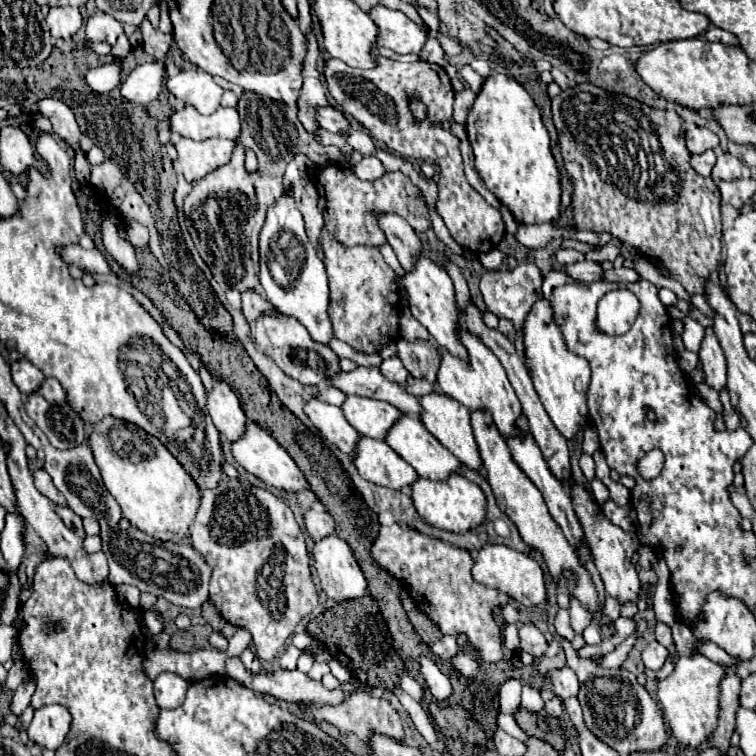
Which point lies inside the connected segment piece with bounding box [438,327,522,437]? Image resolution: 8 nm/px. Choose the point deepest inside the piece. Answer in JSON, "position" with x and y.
{"position":[479,382]}

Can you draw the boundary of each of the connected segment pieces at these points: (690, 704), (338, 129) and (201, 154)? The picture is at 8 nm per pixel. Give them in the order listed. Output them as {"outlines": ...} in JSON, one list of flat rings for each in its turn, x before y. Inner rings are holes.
{"outlines":[[[680,655,672,675,658,681,658,701,664,717,670,725,670,733,678,743,688,747,700,745,712,735,718,721,718,683,724,675,724,667,706,659,704,655]],[[326,107,326,109,320,109,318,111,318,123,326,129,326,131,330,131,330,133,338,133,338,135,348,135,348,131,350,131,350,121,344,117,344,113,342,111,338,111,338,109,330,109,330,107]],[[180,139,176,143,178,157,182,163,182,173,186,181,194,183,208,175,210,171,226,165,232,157,236,141,230,139,206,139,206,141,192,141]]]}

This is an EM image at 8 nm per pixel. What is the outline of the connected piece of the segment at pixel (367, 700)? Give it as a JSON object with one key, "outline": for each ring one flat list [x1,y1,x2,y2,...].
{"outline":[[358,693,354,697,348,697,338,707,330,707,330,705,312,707,312,705,308,705,308,707,304,707,304,711,312,713,314,719,322,719,322,721,336,725,344,733,354,733,354,735,358,735,358,739,364,739,364,741,374,731,378,731,386,737,392,737,396,741,404,741,404,729,402,729,402,723,400,723,400,715,392,709,392,705,386,699,376,699,376,697,370,697,370,695,364,695,364,693]]}

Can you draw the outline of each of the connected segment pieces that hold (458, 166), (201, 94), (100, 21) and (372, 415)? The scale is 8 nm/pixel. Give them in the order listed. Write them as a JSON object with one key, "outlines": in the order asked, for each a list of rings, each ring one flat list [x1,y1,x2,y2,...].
{"outlines":[[[378,57,376,69,354,69,340,59,328,59,324,65,324,77,330,95,344,107,346,113,360,121,376,141,384,141,390,151,402,157,434,161,440,167,442,177,438,179,436,209,458,245,470,249,472,253,486,253,500,243,504,237,502,215,468,185,462,171,462,155,458,147,460,139,450,131,428,125,428,119,414,123,408,111,408,95,418,93,420,99,428,105,428,117,452,119,454,91,442,67,428,61,398,63,386,57]],[[198,67,180,71,178,75,170,77,166,81,166,87,176,99,182,99,186,105,196,107,202,115,210,115,212,111,216,111,224,93,224,89,214,83,212,75]],[[94,13,90,19,88,19,88,25,86,25,86,41,90,43,108,43,108,45,114,45,118,35,122,33,122,25,106,15,106,13]],[[346,395,342,403,342,413,346,421,360,433,372,439,384,439,386,431,402,415,392,403,366,399,358,395]]]}

